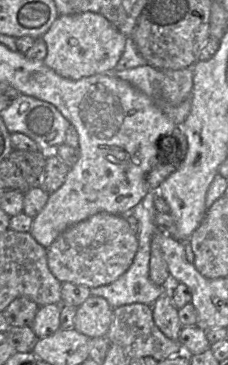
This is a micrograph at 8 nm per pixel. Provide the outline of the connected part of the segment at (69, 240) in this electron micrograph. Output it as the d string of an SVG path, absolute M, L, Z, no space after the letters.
M97 213L65 229L46 248L48 267L61 283L96 288L116 281L131 266L138 250L138 236L122 215Z

